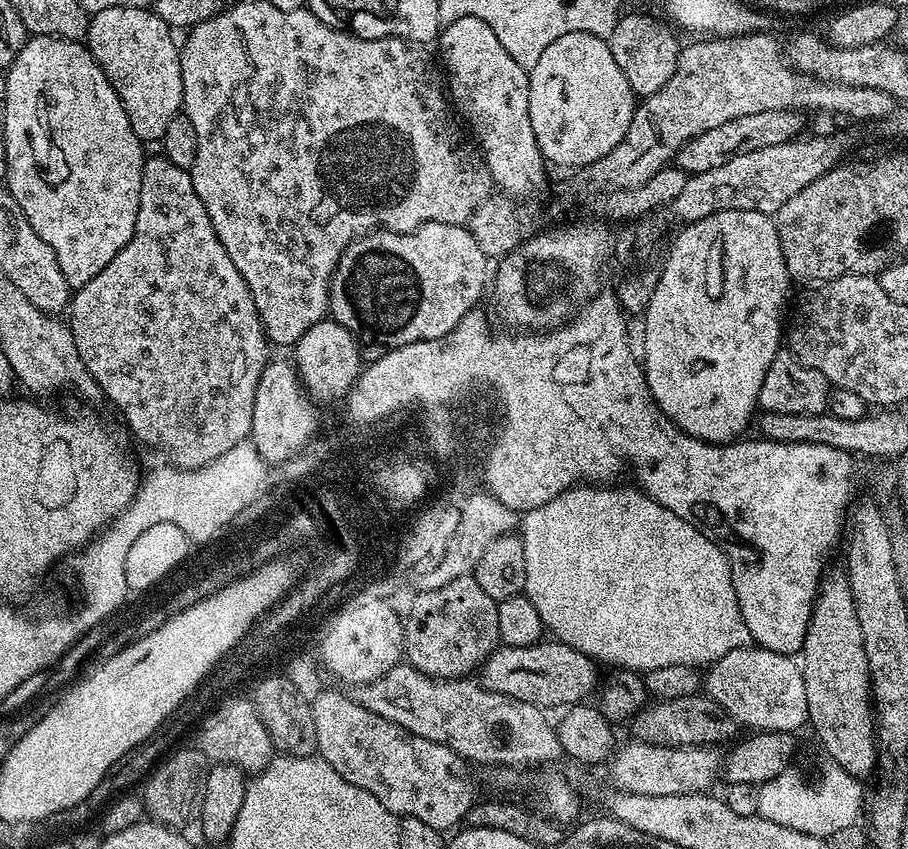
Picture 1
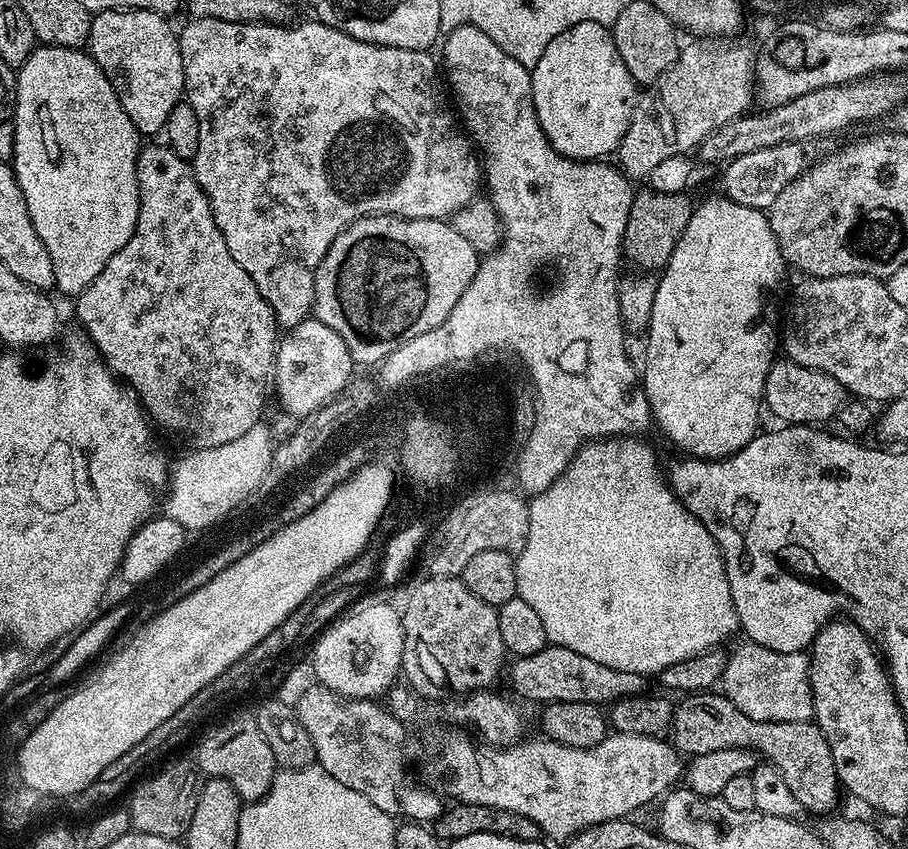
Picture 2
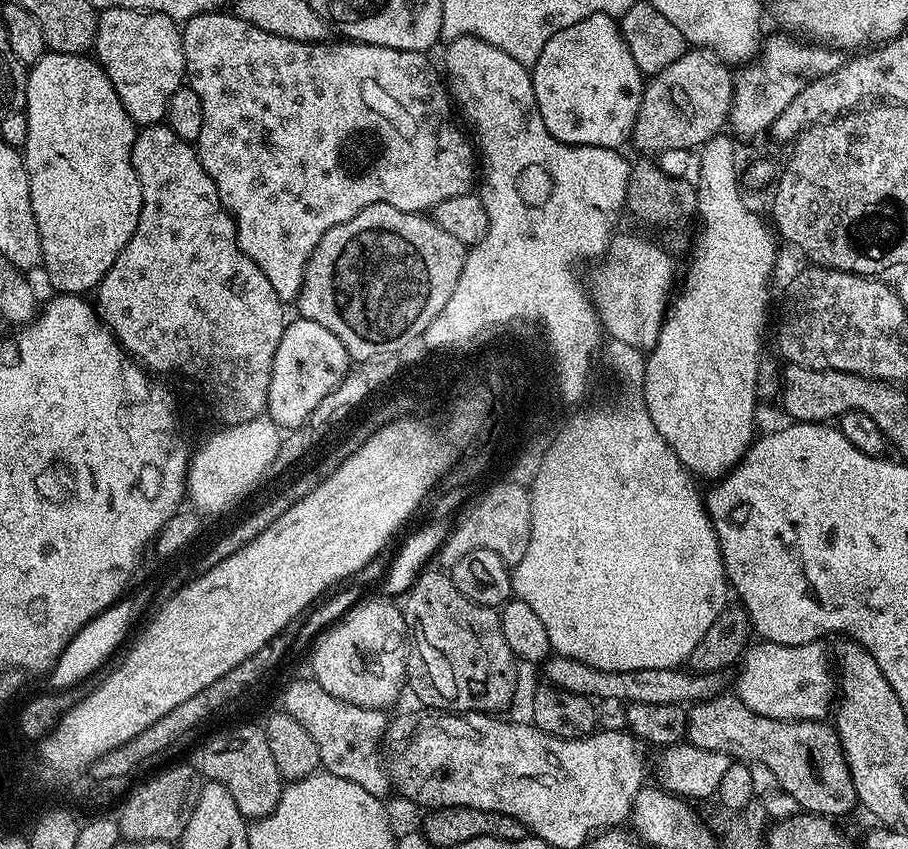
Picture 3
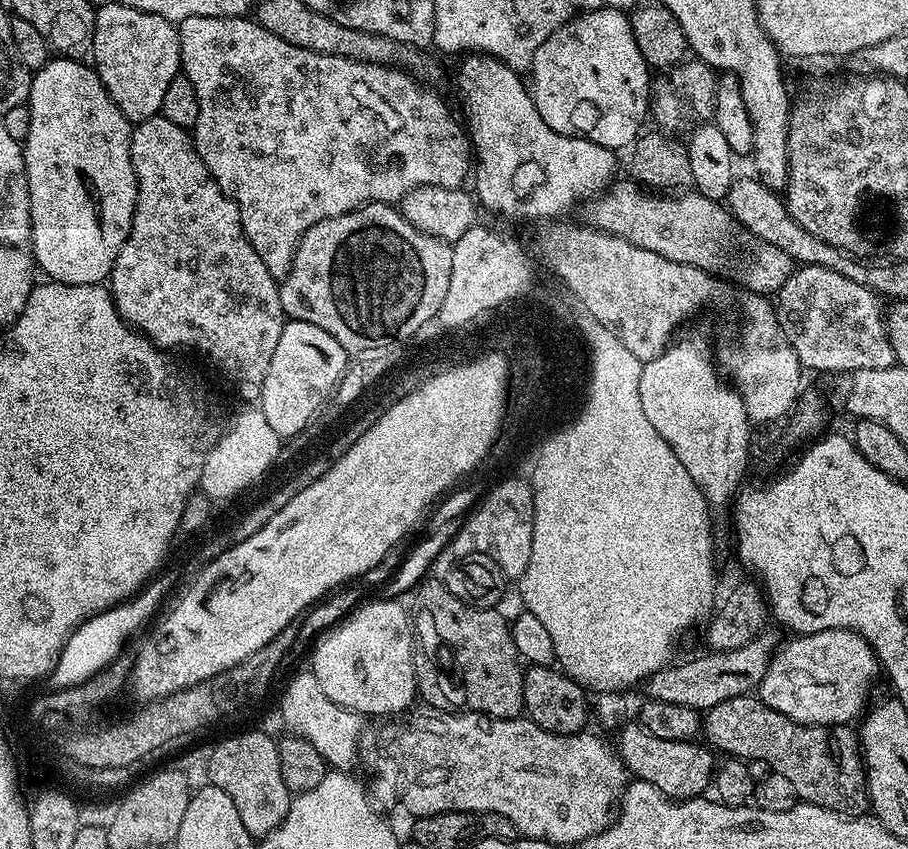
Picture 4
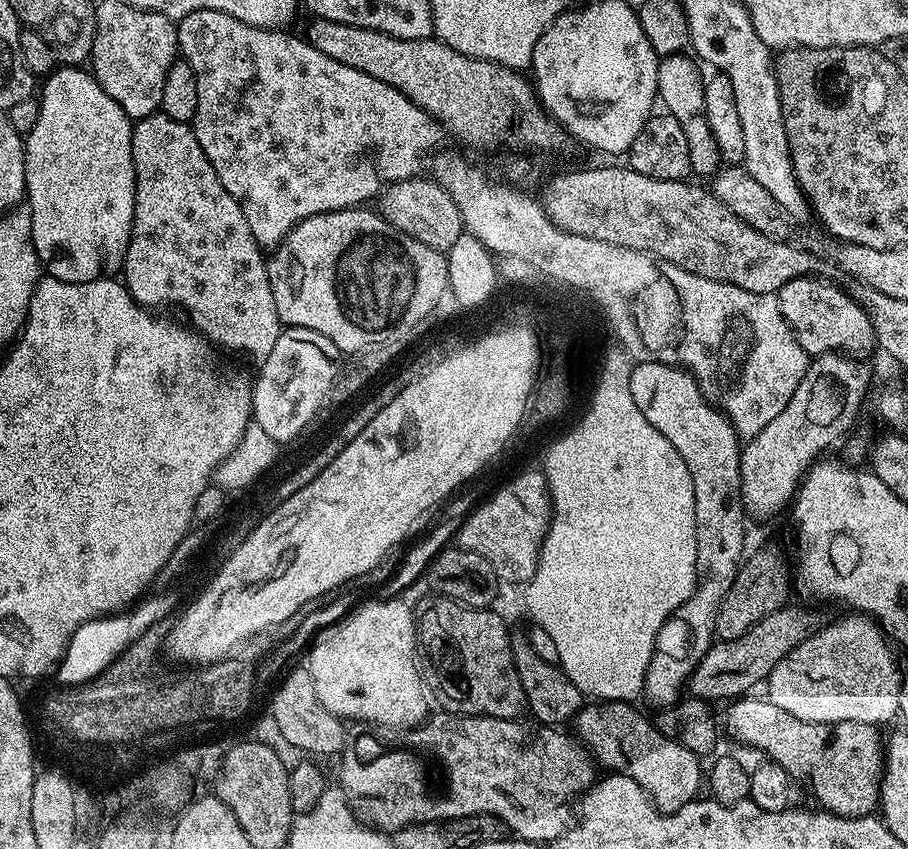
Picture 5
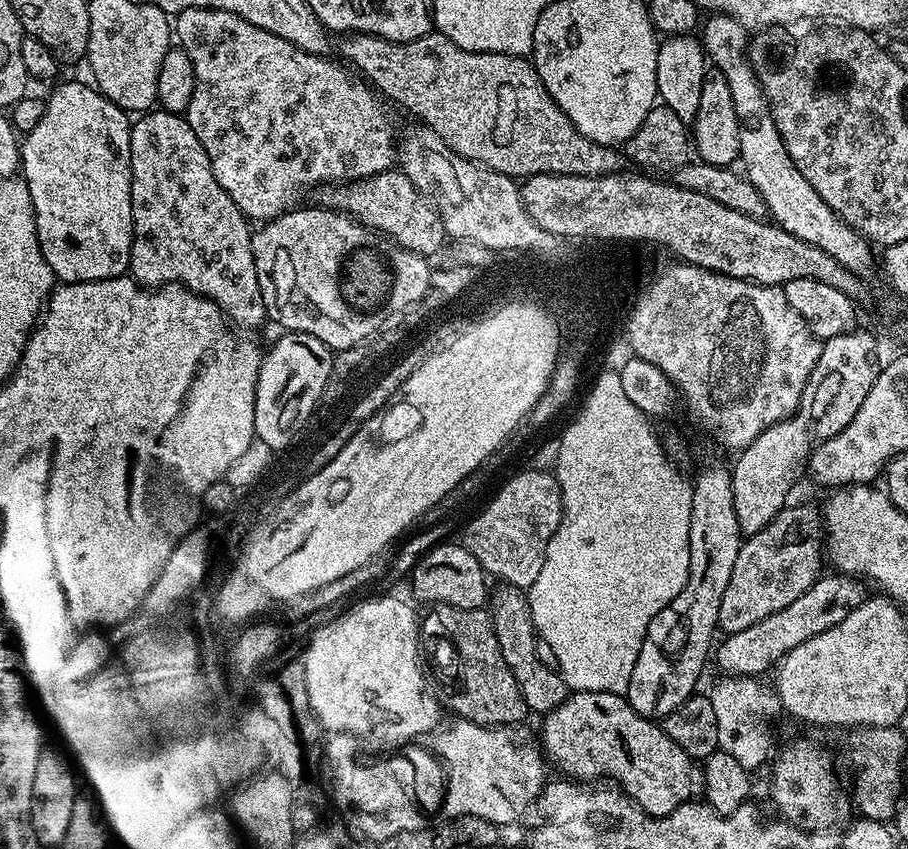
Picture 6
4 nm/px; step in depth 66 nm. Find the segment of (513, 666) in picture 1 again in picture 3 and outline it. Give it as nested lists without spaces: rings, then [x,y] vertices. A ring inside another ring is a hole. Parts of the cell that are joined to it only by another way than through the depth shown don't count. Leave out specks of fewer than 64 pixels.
[[[553,655],[543,665],[542,671],[549,685],[553,688],[565,688],[579,696],[600,700],[621,700],[622,705],[636,703],[672,703],[683,705],[684,700],[695,702],[708,700],[717,695],[717,673],[697,674],[680,668],[655,668],[654,670],[626,670],[625,672],[606,672],[594,666],[586,666],[574,658]]]

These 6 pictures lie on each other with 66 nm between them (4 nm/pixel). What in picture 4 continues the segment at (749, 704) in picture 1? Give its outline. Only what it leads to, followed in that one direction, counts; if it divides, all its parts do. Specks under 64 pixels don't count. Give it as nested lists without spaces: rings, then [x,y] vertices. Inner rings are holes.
[[[845,628],[822,630],[818,634],[796,636],[785,648],[784,645],[777,647],[758,687],[758,699],[766,706],[786,714],[786,718],[797,720],[800,724],[848,726],[853,723],[852,719],[855,721],[865,711],[869,703],[868,691],[871,690],[876,675],[879,677],[881,672],[880,661],[876,659],[876,651],[868,645],[866,638]]]

